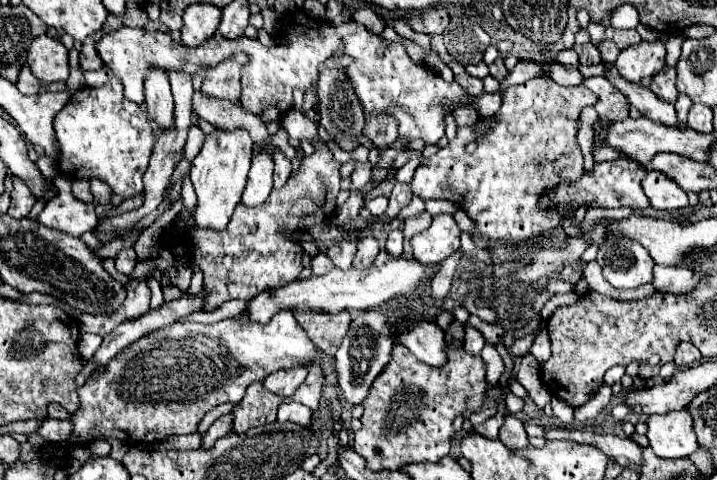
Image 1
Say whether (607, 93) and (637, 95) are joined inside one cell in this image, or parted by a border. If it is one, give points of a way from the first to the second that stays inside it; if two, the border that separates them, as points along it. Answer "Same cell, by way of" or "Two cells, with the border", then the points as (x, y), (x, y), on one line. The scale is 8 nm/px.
Two cells, with the border (605, 76), (618, 90), (621, 90), (621, 93), (626, 95), (631, 106)

